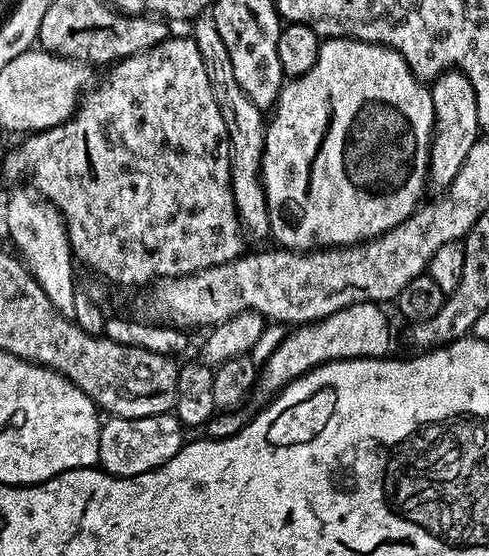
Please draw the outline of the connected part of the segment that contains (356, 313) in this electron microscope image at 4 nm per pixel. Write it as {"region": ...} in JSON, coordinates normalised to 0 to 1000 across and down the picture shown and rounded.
{"region":[[[765,541],[730,545],[632,585],[597,590],[558,638],[534,658],[526,707],[538,718],[562,712],[581,694],[669,649],[703,649],[732,642],[789,644],[800,628],[800,585]]]}

